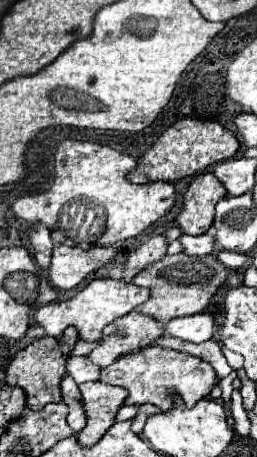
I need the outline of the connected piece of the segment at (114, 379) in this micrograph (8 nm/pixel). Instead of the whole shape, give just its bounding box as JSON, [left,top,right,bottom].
[99,345,215,411]

